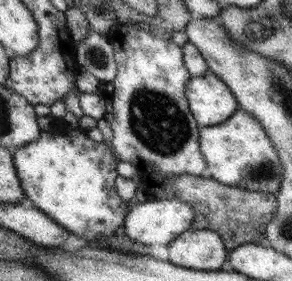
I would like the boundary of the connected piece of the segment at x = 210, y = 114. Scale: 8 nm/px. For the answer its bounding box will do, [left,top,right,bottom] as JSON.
[187,71,240,127]

